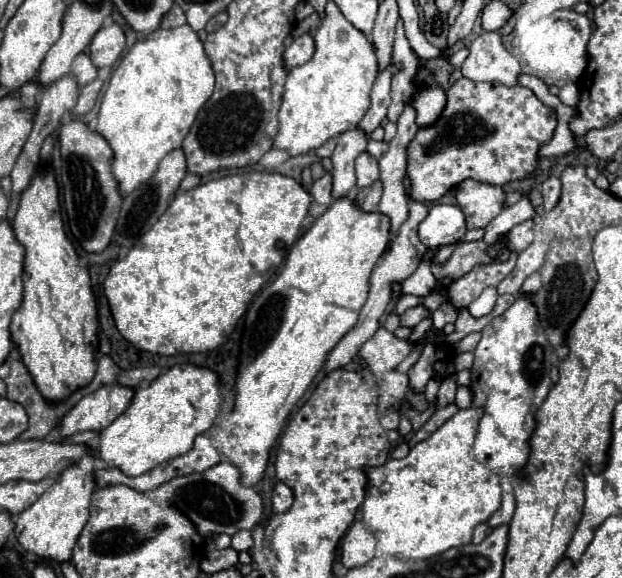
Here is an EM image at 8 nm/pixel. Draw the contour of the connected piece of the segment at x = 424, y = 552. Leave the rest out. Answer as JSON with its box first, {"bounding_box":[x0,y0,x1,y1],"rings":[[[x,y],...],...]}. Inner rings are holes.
{"bounding_box":[361,406,499,562],"rings":[[[475,406],[459,410],[427,440],[413,446],[405,458],[389,458],[381,466],[365,468],[369,486],[361,506],[361,522],[377,538],[377,556],[415,562],[469,544],[475,526],[499,508],[499,478],[471,458],[481,414]],[[381,482],[391,484],[389,494],[379,494]]]}

